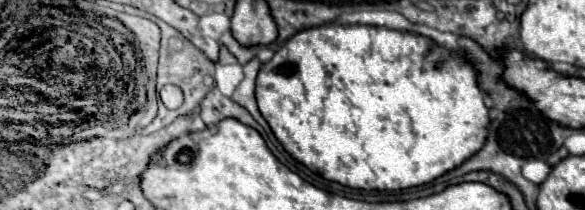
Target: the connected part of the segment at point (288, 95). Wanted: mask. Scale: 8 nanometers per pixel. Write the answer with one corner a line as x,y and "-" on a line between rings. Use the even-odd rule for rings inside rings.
324,24
324,26
308,28
304,32
294,34
274,54
274,58
260,68
256,78
256,102
264,120
270,124
274,136
292,158
302,162
312,172
324,176
326,180
338,182
348,188
358,188
358,190
404,190
404,188
432,182
444,172
458,168
466,158
470,158
484,146
484,140
488,136
488,122
490,122
488,108
484,106
484,92
478,88
476,72
466,60
462,60
460,56
454,56
450,50
438,46
430,38
414,36
398,30
376,28
376,26
360,26
360,24
352,24
352,26

